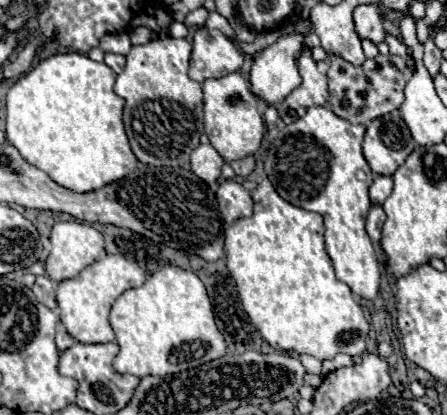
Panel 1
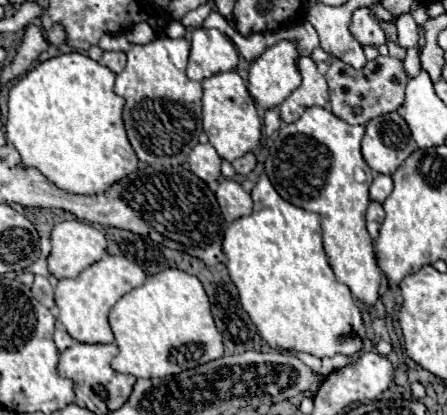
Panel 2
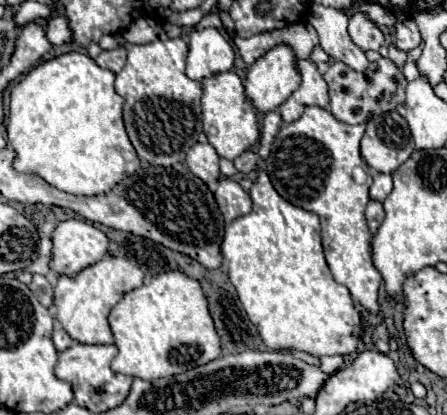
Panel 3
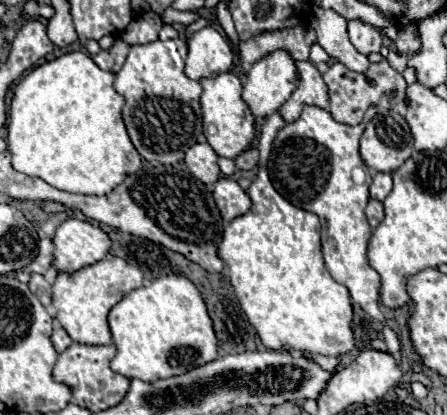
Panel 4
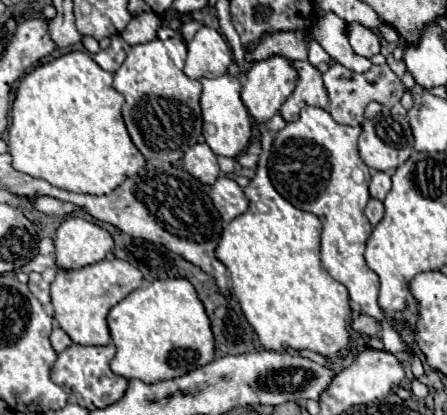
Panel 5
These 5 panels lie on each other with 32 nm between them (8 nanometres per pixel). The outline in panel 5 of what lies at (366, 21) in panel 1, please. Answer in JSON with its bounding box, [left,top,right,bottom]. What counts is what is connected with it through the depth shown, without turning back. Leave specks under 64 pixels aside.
[348,22,380,56]

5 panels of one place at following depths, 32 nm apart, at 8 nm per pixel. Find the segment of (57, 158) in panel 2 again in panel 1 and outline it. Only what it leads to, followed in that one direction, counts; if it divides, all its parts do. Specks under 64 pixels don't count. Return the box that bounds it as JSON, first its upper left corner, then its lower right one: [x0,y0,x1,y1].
[6,52,138,192]

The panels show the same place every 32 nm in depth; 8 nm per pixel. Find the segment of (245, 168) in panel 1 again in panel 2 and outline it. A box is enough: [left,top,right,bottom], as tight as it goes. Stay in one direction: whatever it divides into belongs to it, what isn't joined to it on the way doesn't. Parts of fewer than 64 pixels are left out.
[232,154,256,176]

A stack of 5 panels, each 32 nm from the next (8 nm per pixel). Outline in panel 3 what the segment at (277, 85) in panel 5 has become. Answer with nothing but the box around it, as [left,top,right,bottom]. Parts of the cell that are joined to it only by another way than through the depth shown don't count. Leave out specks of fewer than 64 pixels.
[246,44,298,112]

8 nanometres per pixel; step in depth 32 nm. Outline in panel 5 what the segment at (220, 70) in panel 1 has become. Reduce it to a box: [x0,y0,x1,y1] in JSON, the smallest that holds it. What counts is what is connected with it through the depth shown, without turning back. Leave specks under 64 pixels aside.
[184,26,232,78]

